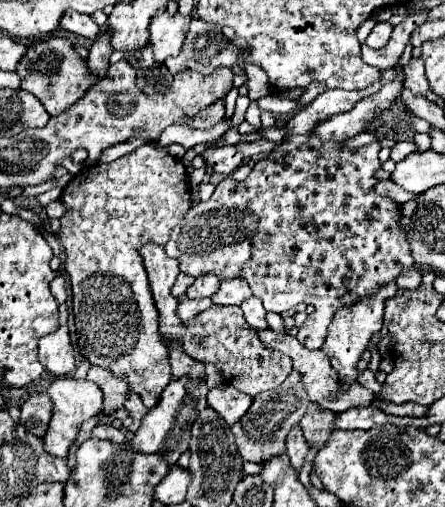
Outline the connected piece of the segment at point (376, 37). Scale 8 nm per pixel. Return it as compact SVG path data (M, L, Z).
M376 23L376 27L370 31L370 35L366 39L366 45L368 47L384 47L386 41L390 39L390 33L392 33L390 23Z

